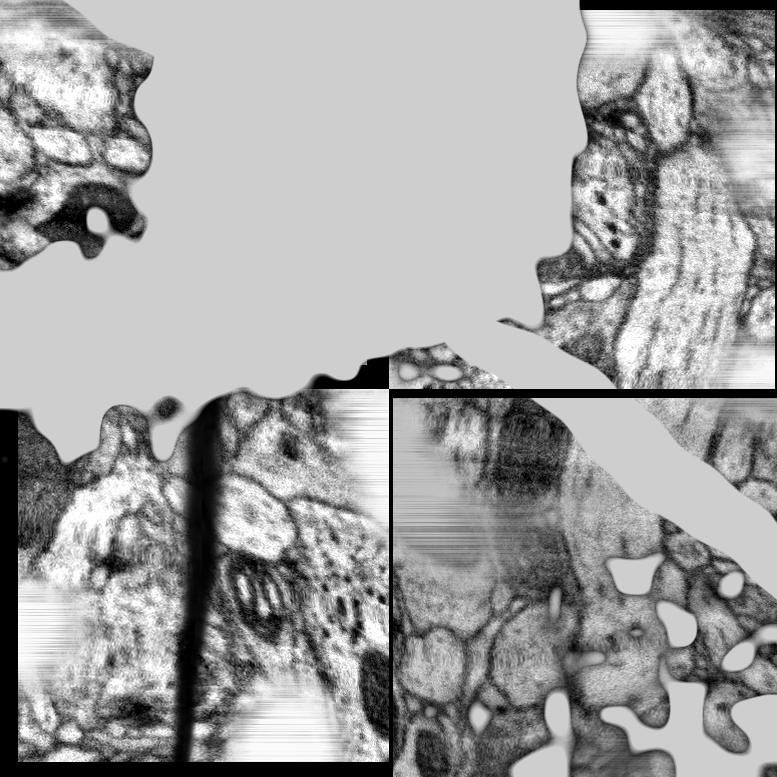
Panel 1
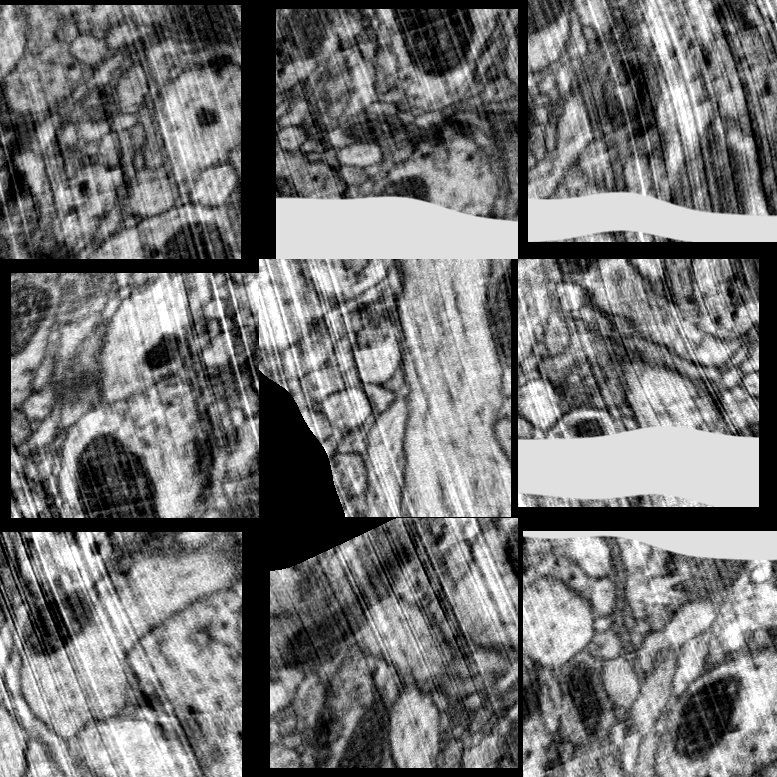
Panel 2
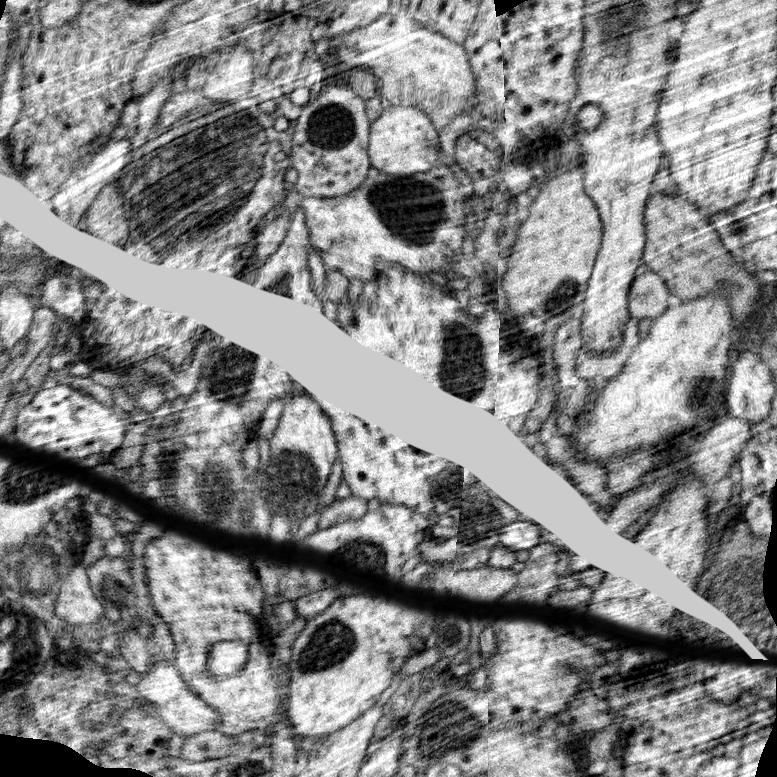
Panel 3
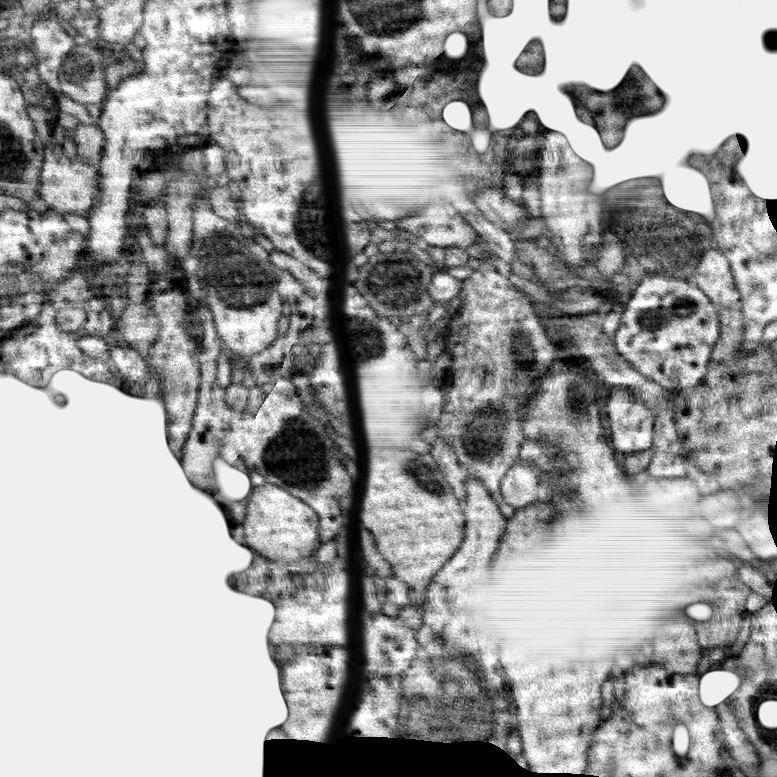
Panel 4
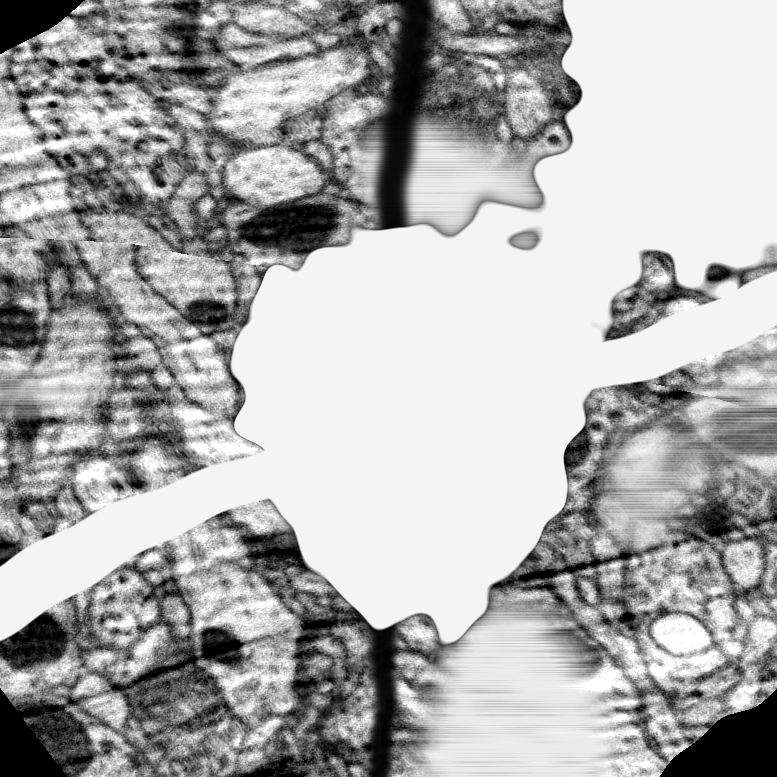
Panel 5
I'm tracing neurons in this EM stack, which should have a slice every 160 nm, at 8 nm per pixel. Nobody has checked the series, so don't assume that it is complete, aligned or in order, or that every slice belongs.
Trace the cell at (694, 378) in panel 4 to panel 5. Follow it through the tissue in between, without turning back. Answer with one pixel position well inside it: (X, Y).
(121, 611)

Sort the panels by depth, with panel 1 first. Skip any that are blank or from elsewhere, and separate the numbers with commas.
1, 2, 4, 3, 5

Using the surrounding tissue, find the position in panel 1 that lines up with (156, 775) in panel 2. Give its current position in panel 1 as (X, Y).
(403, 689)

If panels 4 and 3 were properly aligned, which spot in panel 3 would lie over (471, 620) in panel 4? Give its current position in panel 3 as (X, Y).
(625, 141)

